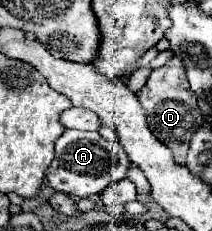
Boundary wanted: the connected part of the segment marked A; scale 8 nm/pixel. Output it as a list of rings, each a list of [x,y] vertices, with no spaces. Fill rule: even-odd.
[[[64,130],[64,134],[56,140],[56,156],[50,164],[50,170],[46,170],[46,180],[58,192],[86,198],[104,192],[112,182],[128,178],[130,168],[132,162],[120,142],[110,142],[100,132]]]

